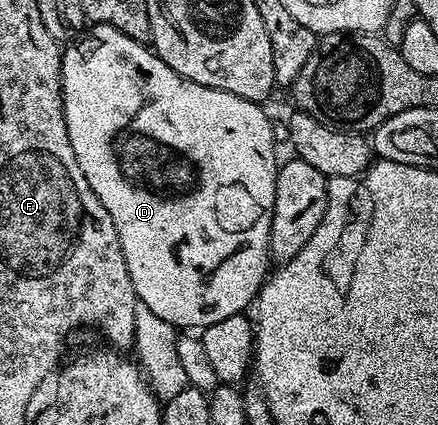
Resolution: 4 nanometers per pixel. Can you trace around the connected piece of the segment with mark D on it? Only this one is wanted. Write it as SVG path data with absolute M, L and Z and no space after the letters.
M105 23L91 24L79 38L63 48L60 78L64 85L64 116L74 157L78 157L78 165L90 189L94 189L106 213L110 213L114 229L118 229L122 257L126 257L126 269L130 269L130 281L134 285L137 300L144 303L150 313L162 317L162 321L171 323L177 329L203 329L214 325L214 321L247 312L247 307L259 296L260 289L270 274L268 242L274 213L278 158L276 159L276 139L272 136L272 123L263 111L265 108L234 93L198 85L174 73L174 69L170 69L166 61L156 56L151 46L134 41L126 37L126 33L114 29L114 25Z

